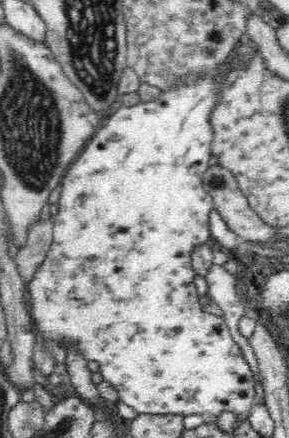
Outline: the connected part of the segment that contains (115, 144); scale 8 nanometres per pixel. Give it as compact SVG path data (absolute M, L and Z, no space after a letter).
M245 33L232 47L231 53L227 55L225 61L217 62L204 72L183 74L173 87L162 89L161 95L153 100L133 104L131 107L119 107L112 115L102 120L98 130L86 143L84 150L62 177L58 213L51 217L53 220L52 244L28 285L30 313L45 339L56 343L64 343L65 340L69 340L73 346L79 348L79 352L87 358L87 361L97 361L103 380L111 383L118 391L118 399L129 407L133 407L137 414L179 414L183 417L199 414L211 418L223 410L231 410L237 415L245 416L255 403L253 400L256 394L254 376L245 356L243 356L243 351L231 337L224 318L203 319L201 317L203 308L199 304L200 295L197 294L193 282L196 271L191 264L192 249L200 243L208 242L211 237L209 212L213 209L213 204L211 196L205 191L202 180L203 172L207 169L209 158L212 156L210 143L214 135L211 115L213 109L217 107L217 103L221 102L225 77L231 71L245 69L255 55L260 55L259 44L255 38L251 38L249 34Z

